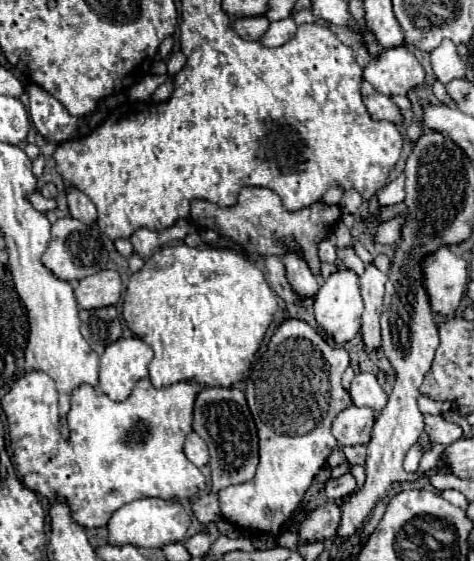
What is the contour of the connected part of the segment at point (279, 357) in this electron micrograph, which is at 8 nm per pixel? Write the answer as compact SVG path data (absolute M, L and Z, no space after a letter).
M287 318L279 324L279 328L269 340L265 354L259 358L259 364L253 366L245 388L249 410L255 420L257 436L259 436L257 474L249 482L233 484L219 490L221 514L225 520L229 520L231 524L243 530L251 528L269 534L277 534L281 524L289 520L289 516L303 500L307 488L311 486L315 474L325 466L331 452L337 450L339 446L331 434L331 422L343 408L353 404L349 392L341 386L341 376L347 366L349 366L349 352L343 346L339 346L337 350L331 344L327 344L327 340L319 336L315 328L309 326L307 322L297 318Z

